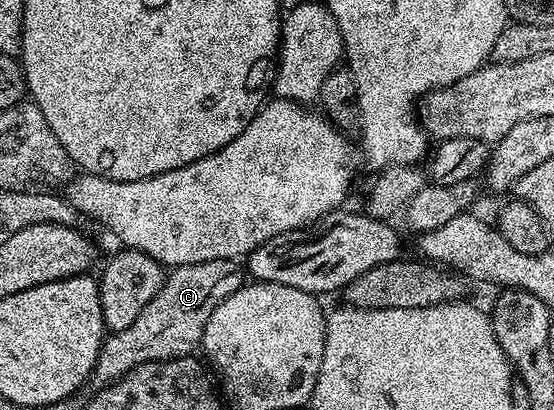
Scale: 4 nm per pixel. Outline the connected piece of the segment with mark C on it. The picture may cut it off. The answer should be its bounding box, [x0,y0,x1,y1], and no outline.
[88,258,243,388]

